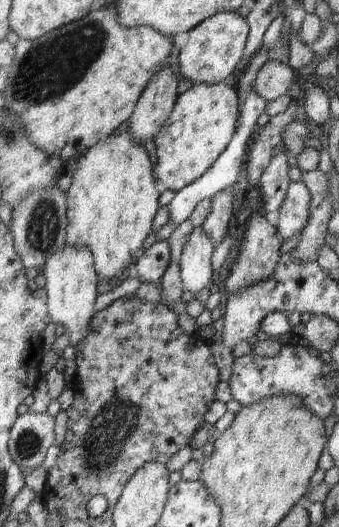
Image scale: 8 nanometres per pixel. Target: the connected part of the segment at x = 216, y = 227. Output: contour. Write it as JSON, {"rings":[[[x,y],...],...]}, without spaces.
{"rings":[[[229,187],[214,193],[211,197],[210,214],[205,219],[202,228],[217,247],[225,238],[229,219],[233,213],[233,191]]]}

